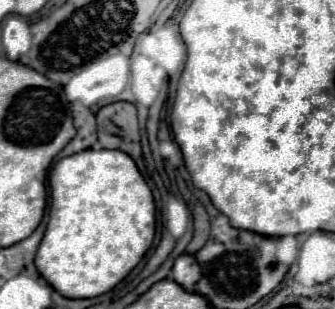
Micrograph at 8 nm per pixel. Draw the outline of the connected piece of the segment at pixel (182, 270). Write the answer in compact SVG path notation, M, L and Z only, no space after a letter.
M180 255L172 267L172 279L182 285L186 291L194 291L194 285L198 283L202 275L200 263L196 263L194 255Z

